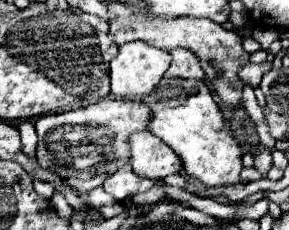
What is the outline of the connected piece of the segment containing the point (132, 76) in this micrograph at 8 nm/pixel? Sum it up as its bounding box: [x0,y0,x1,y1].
[109,41,171,99]

